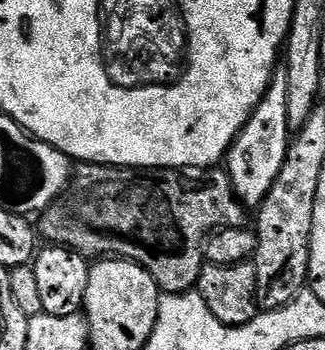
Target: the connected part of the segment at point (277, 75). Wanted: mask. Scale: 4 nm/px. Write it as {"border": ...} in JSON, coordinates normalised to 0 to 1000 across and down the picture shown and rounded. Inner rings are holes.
{"border":[[[868,180],[852,183],[849,200],[837,206],[837,234],[818,249],[794,306],[782,306],[763,349],[714,400],[695,440],[695,491],[708,523],[732,569],[766,603],[797,600],[868,489],[868,466],[880,466],[886,417],[905,389],[905,371],[886,351],[883,251],[880,191]]]}

